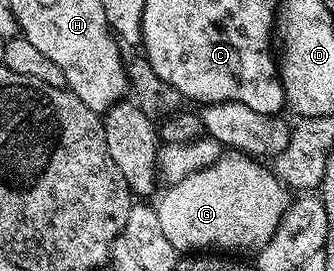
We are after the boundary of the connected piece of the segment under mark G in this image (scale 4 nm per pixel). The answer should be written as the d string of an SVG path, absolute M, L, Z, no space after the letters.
M228 152L186 180L171 183L155 203L162 236L178 252L258 252L274 236L290 205L289 187L263 164L255 157Z

